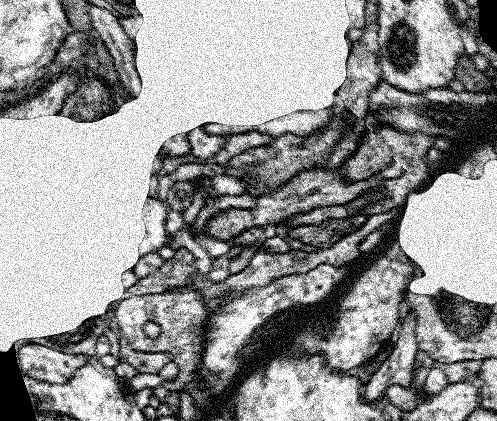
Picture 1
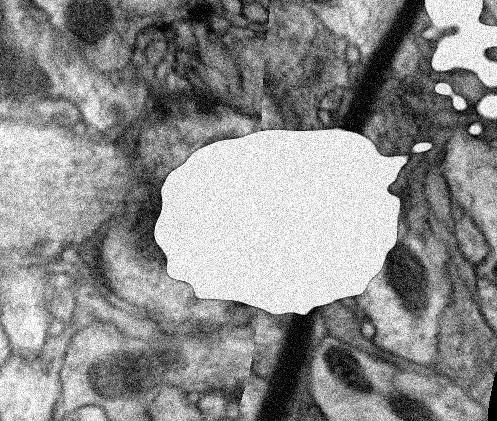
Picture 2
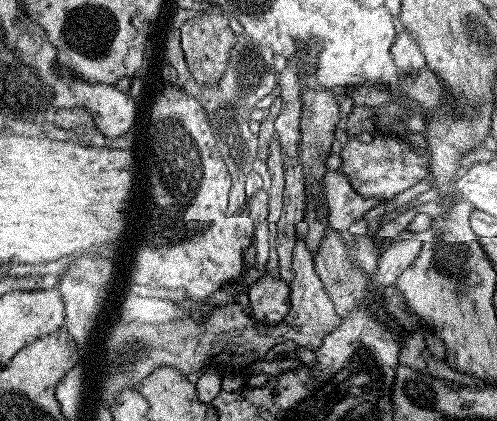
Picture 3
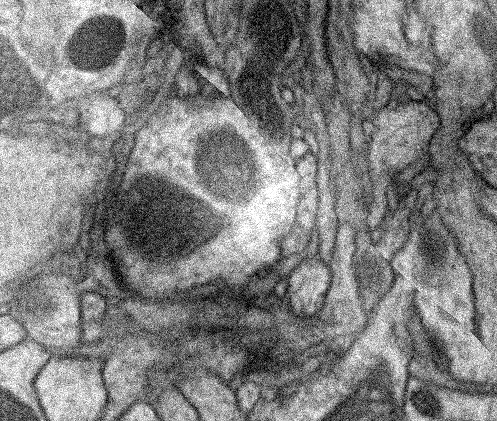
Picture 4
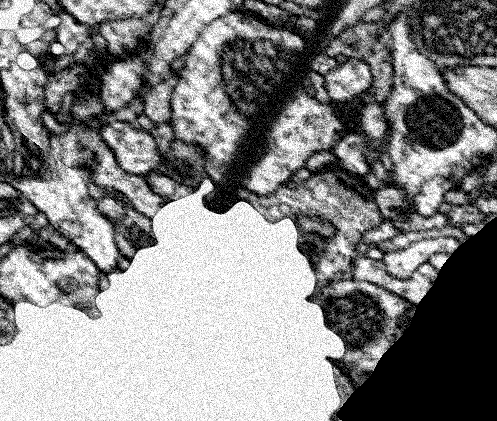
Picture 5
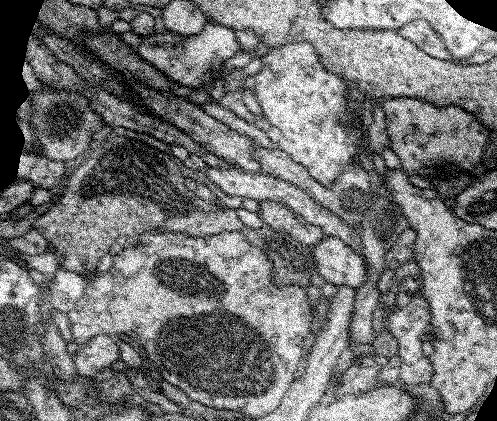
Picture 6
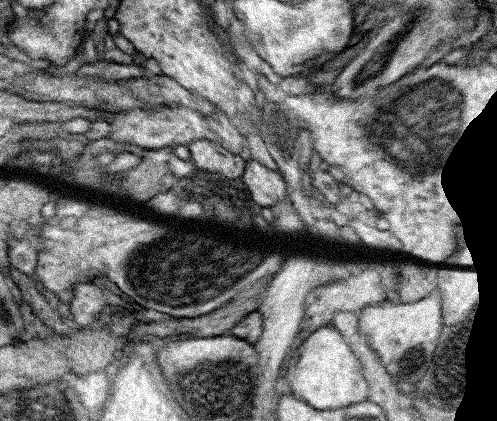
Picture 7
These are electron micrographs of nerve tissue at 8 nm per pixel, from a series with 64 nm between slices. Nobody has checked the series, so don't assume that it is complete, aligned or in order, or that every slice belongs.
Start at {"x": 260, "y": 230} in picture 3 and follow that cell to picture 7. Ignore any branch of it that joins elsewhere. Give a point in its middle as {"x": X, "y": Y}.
{"x": 176, "y": 167}

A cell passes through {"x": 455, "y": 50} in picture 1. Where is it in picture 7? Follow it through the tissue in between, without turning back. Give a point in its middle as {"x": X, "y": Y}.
{"x": 440, "y": 7}

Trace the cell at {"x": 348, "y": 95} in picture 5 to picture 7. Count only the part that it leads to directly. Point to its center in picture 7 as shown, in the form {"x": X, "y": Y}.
{"x": 88, "y": 303}

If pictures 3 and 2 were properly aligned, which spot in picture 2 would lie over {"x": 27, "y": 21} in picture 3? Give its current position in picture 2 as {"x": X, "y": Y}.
{"x": 32, "y": 5}

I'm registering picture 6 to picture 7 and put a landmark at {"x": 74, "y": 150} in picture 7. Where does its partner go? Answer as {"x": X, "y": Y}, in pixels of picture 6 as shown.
{"x": 168, "y": 170}

